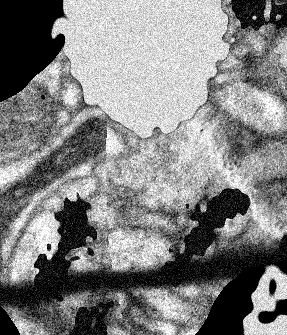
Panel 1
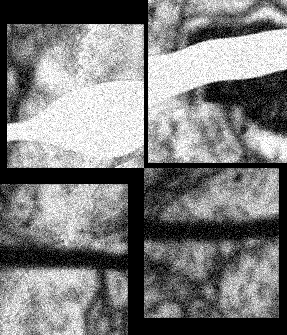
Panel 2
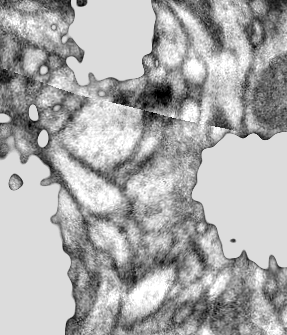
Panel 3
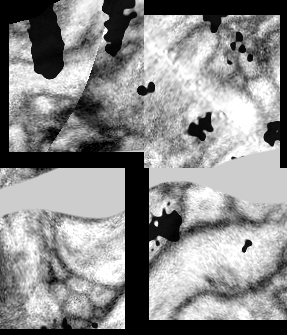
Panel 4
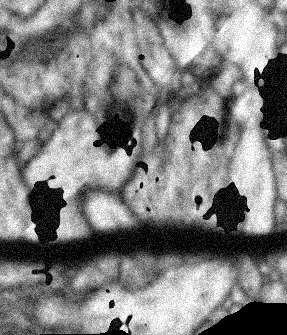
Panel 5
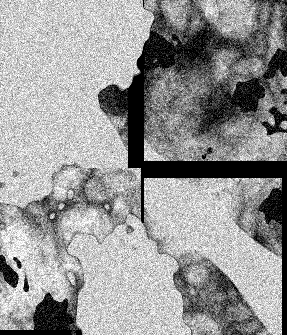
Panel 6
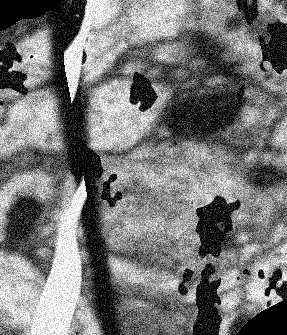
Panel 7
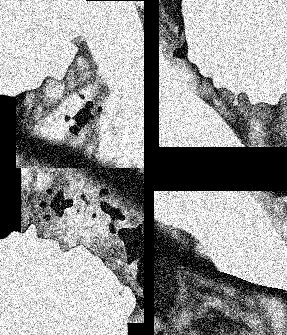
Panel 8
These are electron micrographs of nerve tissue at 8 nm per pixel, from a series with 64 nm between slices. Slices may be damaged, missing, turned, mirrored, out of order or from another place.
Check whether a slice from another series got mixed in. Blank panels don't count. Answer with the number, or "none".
2

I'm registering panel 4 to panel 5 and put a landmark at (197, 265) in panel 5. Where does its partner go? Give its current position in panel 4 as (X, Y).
(268, 61)

